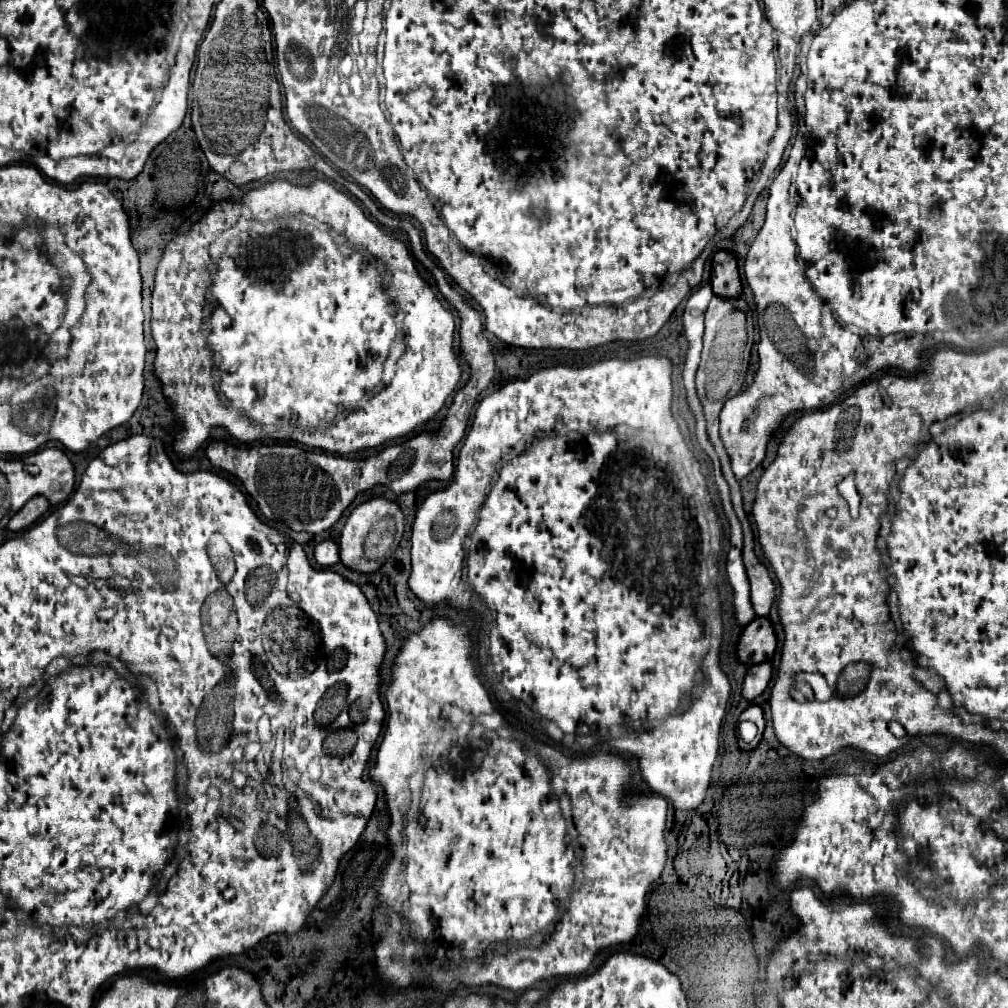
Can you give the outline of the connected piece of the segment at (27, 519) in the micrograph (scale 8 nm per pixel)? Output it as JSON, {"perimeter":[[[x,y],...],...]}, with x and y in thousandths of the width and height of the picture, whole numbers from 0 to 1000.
{"perimeter":[[[32,493],[12,515],[10,519],[6,521],[8,527],[12,529],[18,529],[18,527],[24,527],[28,525],[32,519],[36,519],[46,507],[48,507],[48,497],[44,493]]]}

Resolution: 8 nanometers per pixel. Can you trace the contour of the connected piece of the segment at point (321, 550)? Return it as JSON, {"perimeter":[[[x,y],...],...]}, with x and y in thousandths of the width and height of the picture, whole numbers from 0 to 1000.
{"perimeter":[[[319,537],[312,543],[312,555],[317,563],[327,563],[335,559],[335,539],[331,537]]]}

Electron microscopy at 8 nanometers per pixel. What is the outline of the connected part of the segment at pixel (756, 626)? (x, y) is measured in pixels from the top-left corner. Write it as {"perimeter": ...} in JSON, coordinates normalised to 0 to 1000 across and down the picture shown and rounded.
{"perimeter":[[[752,612],[742,618],[732,634],[730,650],[738,660],[750,660],[764,656],[770,644],[770,630],[760,612]]]}

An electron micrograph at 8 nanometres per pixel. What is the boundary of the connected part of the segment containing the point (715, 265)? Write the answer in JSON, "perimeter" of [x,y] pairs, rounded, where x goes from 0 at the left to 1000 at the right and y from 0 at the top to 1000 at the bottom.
{"perimeter":[[[712,249],[706,259],[704,283],[708,293],[718,297],[732,297],[736,291],[736,281],[732,273],[730,255],[722,249]]]}

